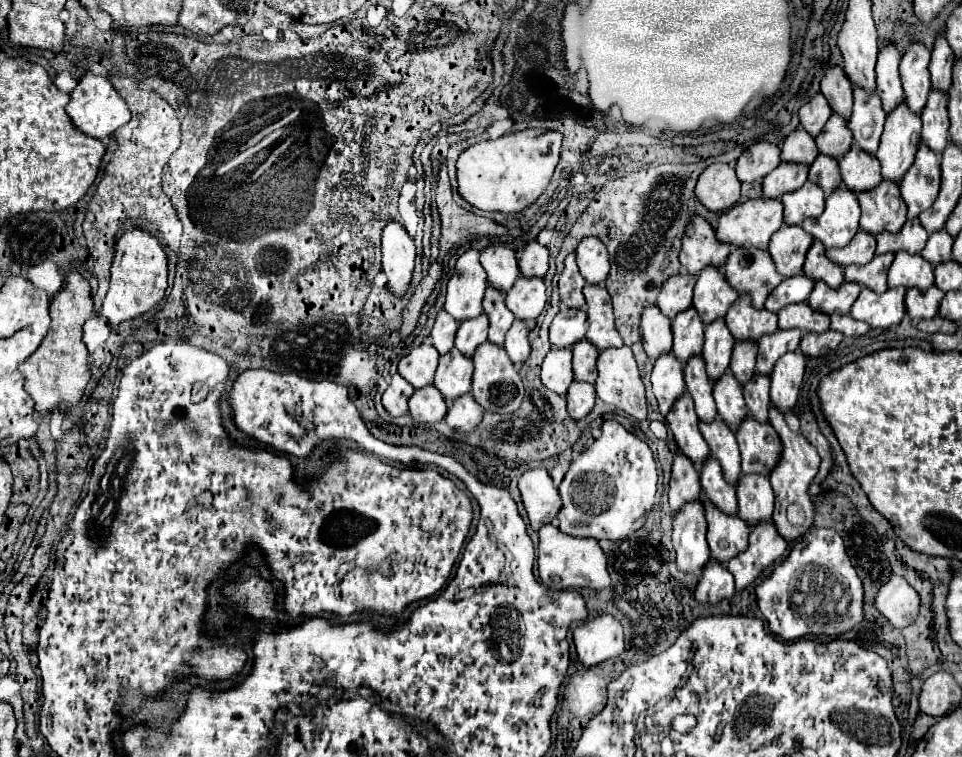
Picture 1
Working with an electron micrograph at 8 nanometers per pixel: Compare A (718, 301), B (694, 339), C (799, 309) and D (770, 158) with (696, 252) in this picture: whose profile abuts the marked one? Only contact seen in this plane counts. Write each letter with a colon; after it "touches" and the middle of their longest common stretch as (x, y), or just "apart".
A: touches (708, 266)
B: apart
C: apart
D: apart

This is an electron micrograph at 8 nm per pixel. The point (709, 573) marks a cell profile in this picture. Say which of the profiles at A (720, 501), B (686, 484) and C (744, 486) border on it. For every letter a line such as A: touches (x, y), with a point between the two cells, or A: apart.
A: apart
B: apart
C: apart

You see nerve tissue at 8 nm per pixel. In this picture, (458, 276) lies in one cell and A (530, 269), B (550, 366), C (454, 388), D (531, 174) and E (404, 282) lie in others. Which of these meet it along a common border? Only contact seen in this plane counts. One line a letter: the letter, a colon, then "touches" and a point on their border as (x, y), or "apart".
A: apart
B: apart
C: apart
D: apart
E: apart

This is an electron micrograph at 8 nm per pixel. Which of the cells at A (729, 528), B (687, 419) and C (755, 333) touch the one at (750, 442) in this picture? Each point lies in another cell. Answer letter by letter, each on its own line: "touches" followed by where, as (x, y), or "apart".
A: apart
B: apart
C: apart

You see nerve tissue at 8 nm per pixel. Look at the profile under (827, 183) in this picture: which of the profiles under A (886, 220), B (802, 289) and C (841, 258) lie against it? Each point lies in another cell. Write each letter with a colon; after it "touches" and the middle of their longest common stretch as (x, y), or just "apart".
A: apart
B: apart
C: apart

